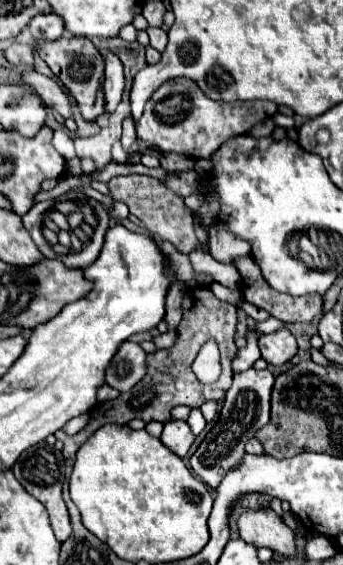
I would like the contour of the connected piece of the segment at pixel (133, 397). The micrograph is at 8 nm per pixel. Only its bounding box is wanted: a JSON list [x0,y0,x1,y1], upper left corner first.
[55,286,237,470]

